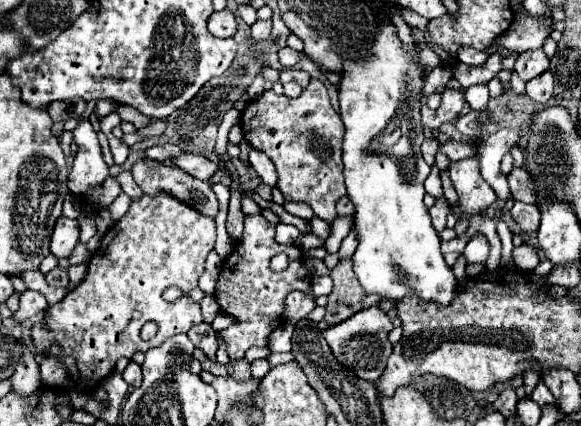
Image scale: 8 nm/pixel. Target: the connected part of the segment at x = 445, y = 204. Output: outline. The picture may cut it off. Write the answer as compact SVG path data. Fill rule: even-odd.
M445 198L436 199L435 204L429 209L432 224L438 233L446 228L446 219L450 212L451 205Z

